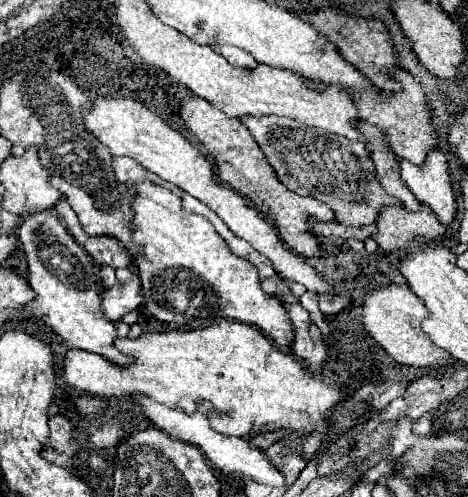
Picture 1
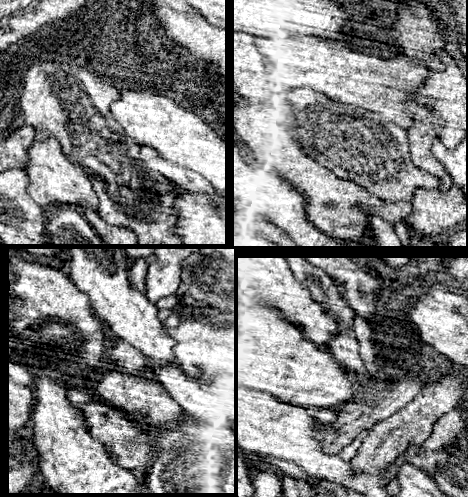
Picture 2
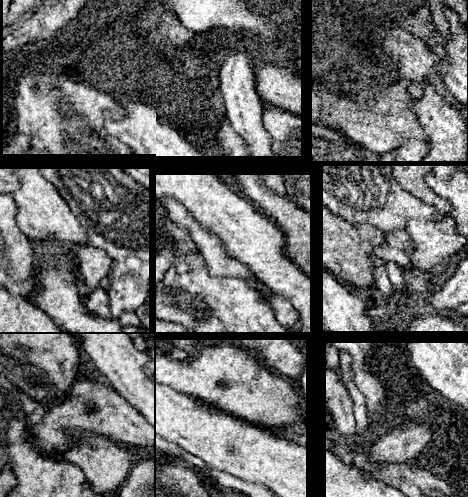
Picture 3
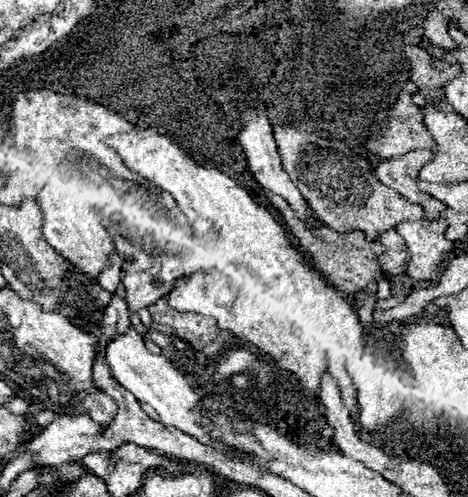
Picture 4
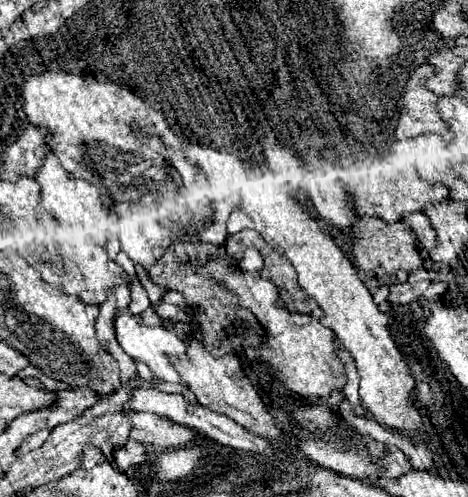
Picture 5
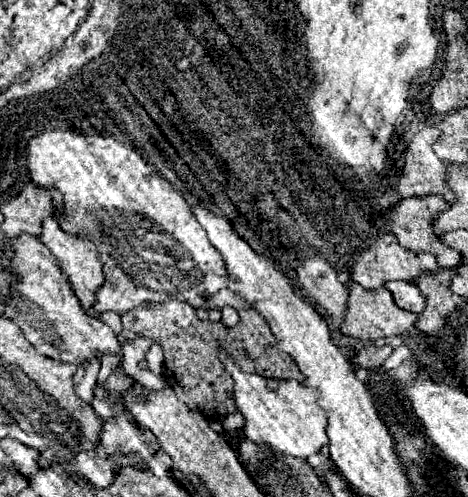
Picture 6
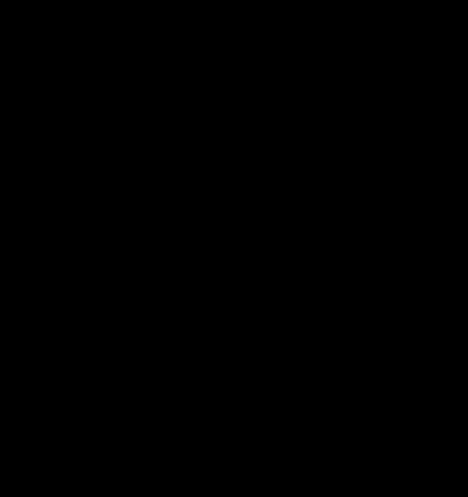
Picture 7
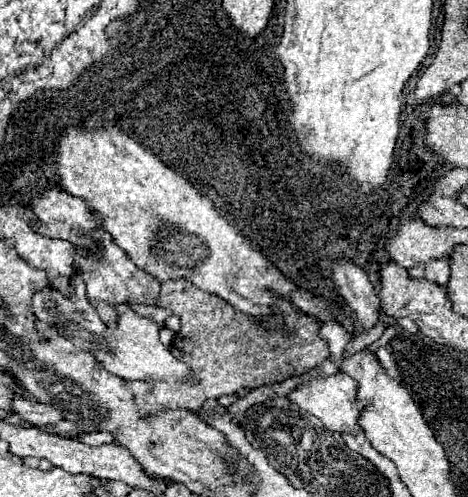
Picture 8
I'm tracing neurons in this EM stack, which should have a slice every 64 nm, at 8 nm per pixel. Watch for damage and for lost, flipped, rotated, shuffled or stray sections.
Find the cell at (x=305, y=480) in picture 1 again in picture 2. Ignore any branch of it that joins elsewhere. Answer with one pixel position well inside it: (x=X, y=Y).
(x=350, y=451)

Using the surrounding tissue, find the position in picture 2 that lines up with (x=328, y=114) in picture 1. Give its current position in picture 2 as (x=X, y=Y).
(x=354, y=87)

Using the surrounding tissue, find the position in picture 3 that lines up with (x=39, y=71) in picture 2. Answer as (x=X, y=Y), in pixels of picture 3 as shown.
(x=25, y=74)

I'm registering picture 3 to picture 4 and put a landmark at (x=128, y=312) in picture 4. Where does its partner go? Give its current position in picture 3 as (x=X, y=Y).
(x=113, y=310)

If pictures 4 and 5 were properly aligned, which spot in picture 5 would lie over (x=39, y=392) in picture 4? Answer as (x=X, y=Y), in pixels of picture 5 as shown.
(x=38, y=356)

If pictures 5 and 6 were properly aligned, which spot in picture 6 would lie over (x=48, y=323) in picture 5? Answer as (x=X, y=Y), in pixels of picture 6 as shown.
(x=21, y=374)

